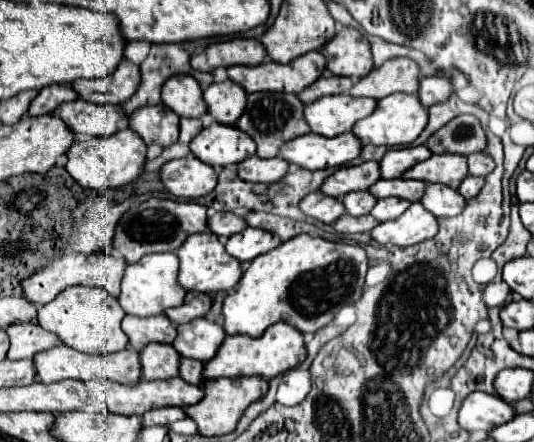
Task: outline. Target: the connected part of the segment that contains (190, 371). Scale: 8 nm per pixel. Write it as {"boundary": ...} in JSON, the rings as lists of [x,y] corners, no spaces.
{"boundary":[[[181,357],[181,363],[179,363],[179,377],[185,379],[187,383],[199,385],[199,383],[201,383],[201,365],[203,365],[203,361],[193,361],[193,359]]]}

